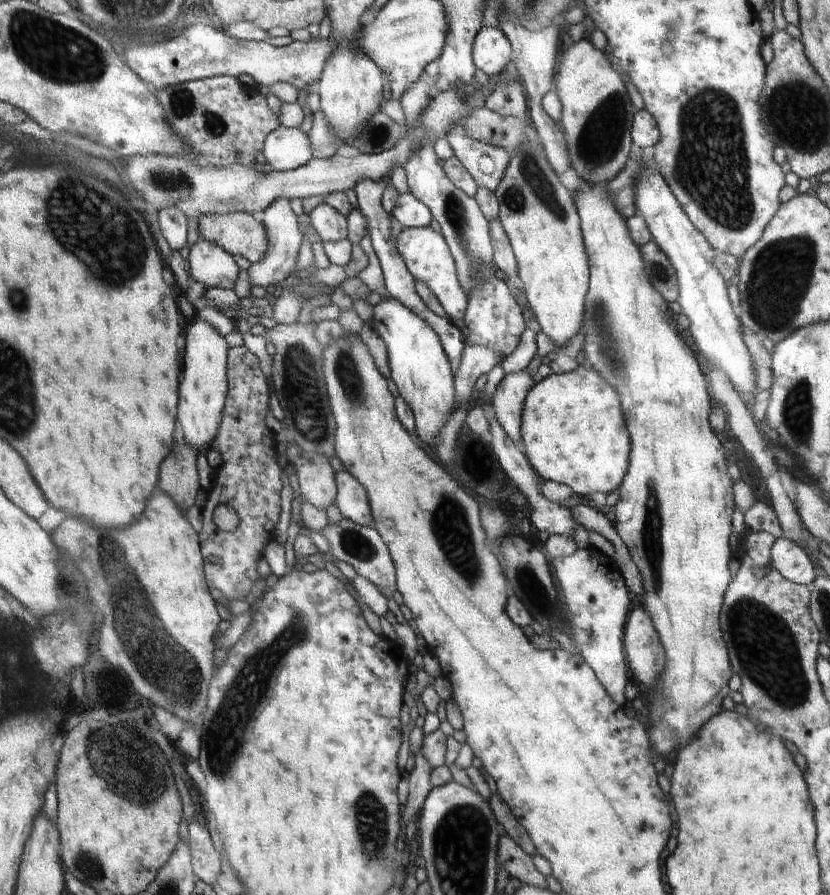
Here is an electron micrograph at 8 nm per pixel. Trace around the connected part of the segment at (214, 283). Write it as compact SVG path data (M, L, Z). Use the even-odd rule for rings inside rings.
M204 237L192 246L189 262L193 277L208 289L218 287L234 290L238 266L234 264L233 254Z

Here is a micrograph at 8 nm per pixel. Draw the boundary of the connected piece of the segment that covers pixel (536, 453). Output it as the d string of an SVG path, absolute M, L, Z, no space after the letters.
M581 361L575 370L555 374L537 381L525 399L524 417L520 428L524 454L534 464L539 478L567 484L573 494L587 496L592 492L608 494L620 486L628 470L630 436L624 424L618 392L592 368L584 368Z

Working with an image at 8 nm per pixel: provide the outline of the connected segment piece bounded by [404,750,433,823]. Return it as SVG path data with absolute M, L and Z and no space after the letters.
M420 750L418 754L414 754L414 760L415 766L408 775L409 796L404 812L407 823L414 820L414 818L418 818L424 801L433 787L430 780L432 766L430 766L430 764L426 762L426 758L422 756L422 750Z

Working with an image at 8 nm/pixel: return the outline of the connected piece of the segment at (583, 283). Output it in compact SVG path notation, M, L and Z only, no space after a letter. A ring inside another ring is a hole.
M524 138L509 156L508 166L502 181L496 187L494 196L499 204L500 222L508 235L516 262L518 264L518 283L524 291L526 299L540 322L542 332L560 348L572 342L584 320L584 304L588 294L589 262L584 252L584 240L578 224L576 206L572 206L570 192L560 184L554 170L550 168L542 142Z

